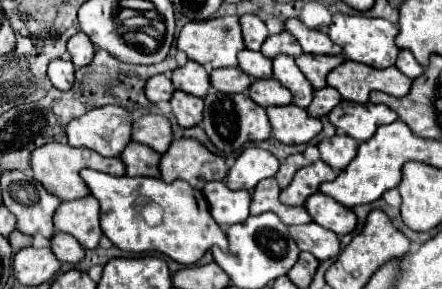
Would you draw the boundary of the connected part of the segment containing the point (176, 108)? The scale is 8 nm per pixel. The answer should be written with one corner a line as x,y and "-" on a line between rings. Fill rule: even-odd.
176,91
170,99
170,105
172,105
172,113
174,113
180,127
194,127
202,121
204,101
198,99
196,95

